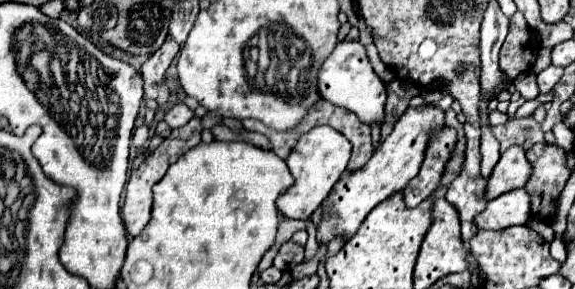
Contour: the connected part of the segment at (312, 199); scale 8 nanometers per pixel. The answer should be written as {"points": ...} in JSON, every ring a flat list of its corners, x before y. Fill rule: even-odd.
{"points":[[321,125,305,133,295,145,295,149,291,151,291,155,287,157,287,165,289,165,291,175,295,177,295,183,277,199,277,209,289,219,307,221,307,217,327,199,333,185,345,173,349,157,351,157,349,141,333,127]]}

